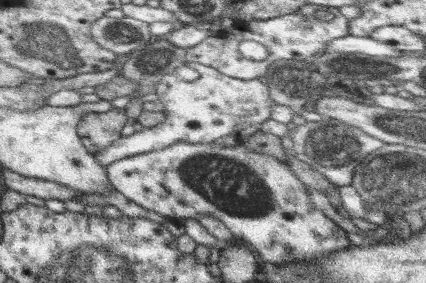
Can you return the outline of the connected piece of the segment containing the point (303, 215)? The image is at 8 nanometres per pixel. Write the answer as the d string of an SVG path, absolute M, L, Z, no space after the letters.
M174 143L162 150L152 150L121 158L105 166L107 182L130 202L169 220L181 221L196 216L212 215L220 221L239 242L248 242L265 263L310 263L320 255L350 247L346 233L327 219L314 204L310 204L304 186L286 162L274 156L250 152L246 146L219 147L212 143Z

